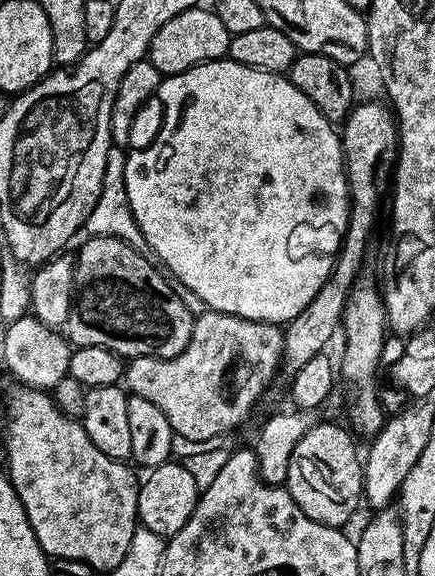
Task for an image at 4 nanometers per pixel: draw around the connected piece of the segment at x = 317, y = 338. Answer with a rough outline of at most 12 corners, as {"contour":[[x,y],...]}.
{"contour":[[390,106],[341,124],[347,232],[317,297],[282,328],[290,381],[324,354],[360,278],[397,158]]}

